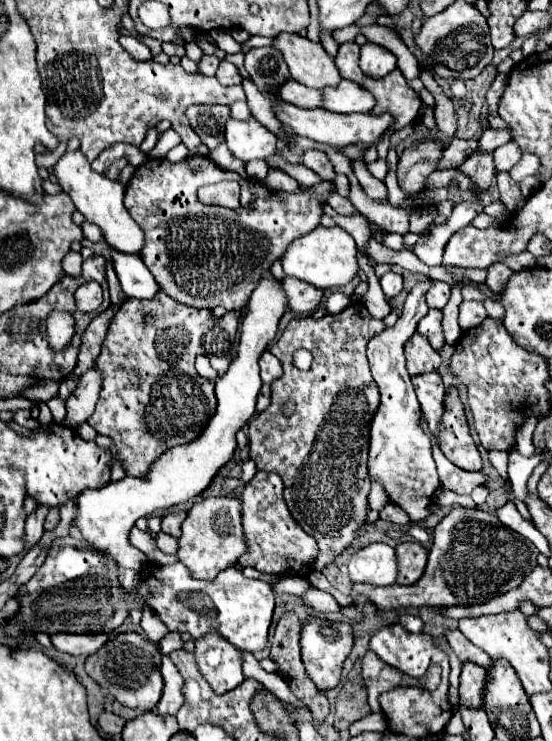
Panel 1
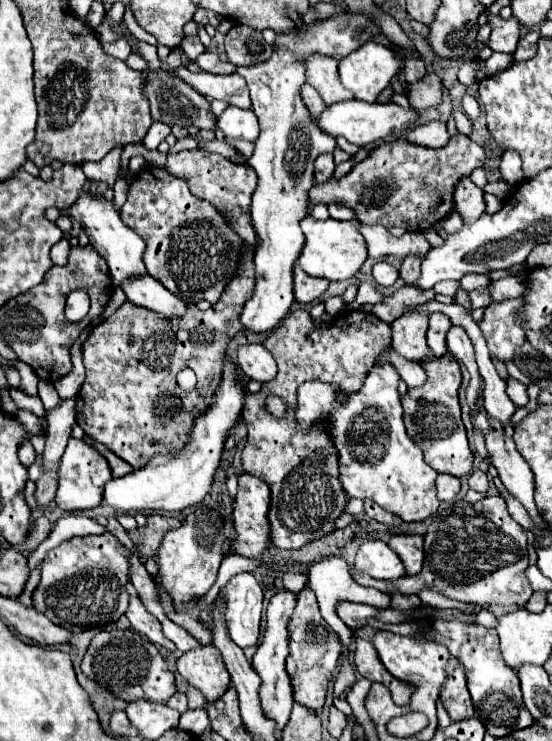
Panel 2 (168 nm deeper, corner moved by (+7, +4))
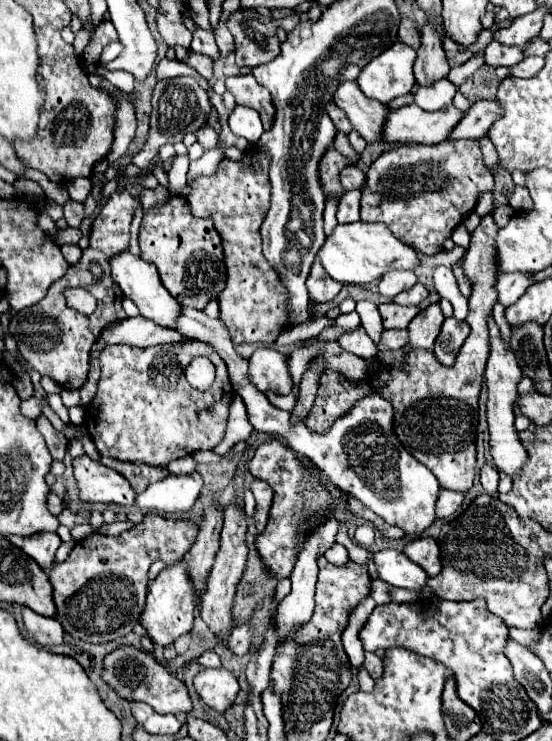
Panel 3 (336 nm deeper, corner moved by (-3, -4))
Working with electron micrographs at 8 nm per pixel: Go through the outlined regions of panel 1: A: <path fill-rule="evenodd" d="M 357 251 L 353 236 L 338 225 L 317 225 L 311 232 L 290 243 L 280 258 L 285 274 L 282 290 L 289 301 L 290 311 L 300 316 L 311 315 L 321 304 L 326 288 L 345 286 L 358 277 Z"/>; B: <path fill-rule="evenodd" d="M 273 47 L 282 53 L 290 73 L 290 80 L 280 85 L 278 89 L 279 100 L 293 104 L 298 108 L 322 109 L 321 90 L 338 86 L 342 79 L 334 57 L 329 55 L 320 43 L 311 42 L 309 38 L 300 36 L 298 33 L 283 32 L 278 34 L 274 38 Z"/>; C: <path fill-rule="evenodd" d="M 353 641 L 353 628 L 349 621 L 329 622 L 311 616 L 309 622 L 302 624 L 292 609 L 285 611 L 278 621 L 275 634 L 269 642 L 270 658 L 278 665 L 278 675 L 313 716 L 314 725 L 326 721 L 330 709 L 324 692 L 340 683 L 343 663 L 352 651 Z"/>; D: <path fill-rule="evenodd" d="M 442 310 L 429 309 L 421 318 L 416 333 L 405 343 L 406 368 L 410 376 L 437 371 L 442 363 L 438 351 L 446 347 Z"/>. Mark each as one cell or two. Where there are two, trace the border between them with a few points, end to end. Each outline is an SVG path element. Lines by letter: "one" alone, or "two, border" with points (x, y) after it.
A: two, border (285, 275), (297, 277), (324, 290)
B: two, border (290, 79), (296, 79), (303, 85), (315, 87), (320, 91)
C: two, border (302, 624), (299, 635), (299, 649), (304, 672), (323, 693)
D: two, border (416, 333), (421, 333), (438, 350)

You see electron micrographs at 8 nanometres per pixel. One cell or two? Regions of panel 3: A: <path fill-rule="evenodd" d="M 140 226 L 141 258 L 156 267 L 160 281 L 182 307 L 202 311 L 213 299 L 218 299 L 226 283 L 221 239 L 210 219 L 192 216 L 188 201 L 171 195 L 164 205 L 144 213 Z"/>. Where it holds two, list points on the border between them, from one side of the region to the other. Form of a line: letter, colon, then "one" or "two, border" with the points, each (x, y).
A: one

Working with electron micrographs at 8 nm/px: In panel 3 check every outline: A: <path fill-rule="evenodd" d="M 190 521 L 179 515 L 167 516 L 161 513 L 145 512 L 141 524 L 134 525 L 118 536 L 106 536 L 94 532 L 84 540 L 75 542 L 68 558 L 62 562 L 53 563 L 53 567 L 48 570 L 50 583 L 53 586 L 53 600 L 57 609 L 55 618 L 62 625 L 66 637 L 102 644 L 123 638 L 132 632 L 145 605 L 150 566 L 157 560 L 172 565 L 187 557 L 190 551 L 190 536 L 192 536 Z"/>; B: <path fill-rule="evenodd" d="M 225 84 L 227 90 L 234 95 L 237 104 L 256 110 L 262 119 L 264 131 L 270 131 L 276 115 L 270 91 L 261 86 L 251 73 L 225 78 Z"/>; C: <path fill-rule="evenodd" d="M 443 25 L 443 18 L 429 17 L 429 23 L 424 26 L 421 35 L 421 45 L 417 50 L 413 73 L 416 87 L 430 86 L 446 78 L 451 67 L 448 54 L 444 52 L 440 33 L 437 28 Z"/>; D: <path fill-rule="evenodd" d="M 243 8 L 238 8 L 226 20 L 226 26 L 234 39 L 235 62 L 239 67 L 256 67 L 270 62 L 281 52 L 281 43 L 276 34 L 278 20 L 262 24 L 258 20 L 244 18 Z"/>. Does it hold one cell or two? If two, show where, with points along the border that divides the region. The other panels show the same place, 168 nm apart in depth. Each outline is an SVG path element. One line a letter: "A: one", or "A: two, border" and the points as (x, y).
A: one
B: one
C: one
D: one

